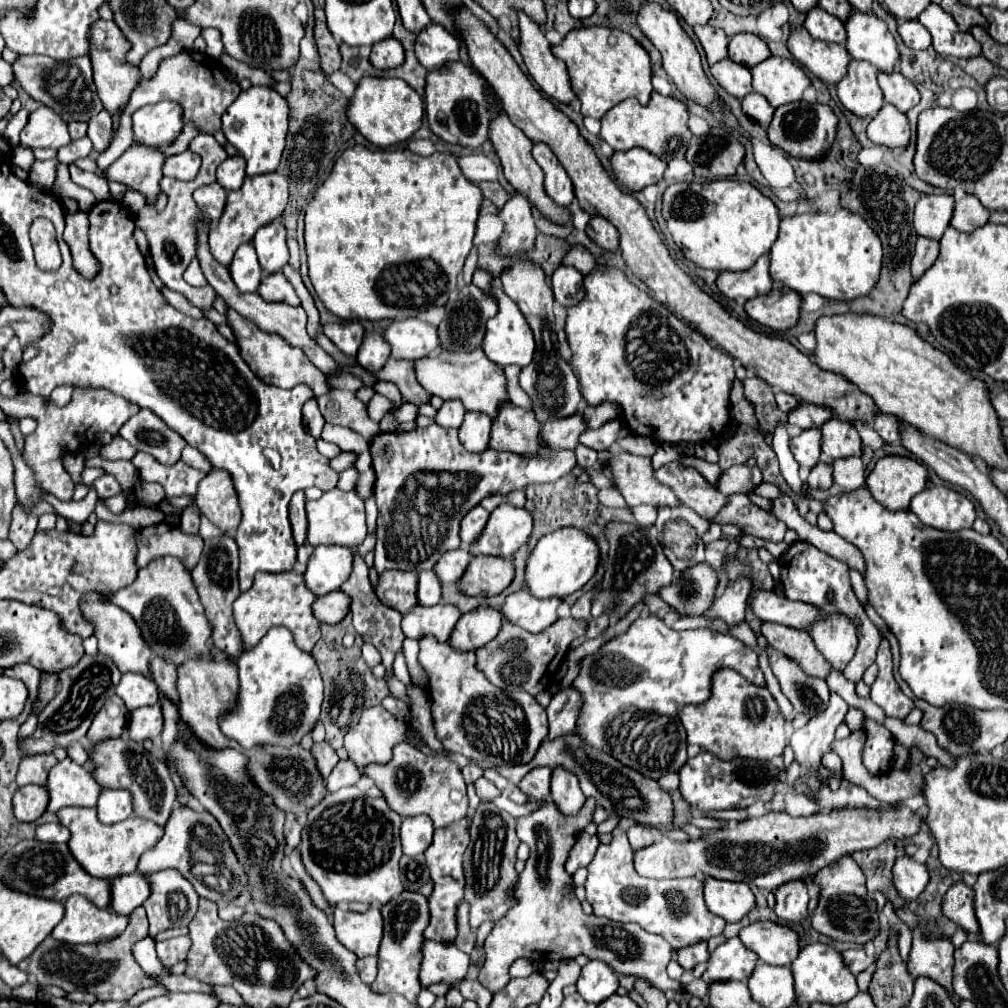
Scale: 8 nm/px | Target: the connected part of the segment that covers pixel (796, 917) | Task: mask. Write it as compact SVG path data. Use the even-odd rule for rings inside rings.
M795 879L779 885L775 891L775 913L785 921L803 921L807 917L807 885L809 879Z

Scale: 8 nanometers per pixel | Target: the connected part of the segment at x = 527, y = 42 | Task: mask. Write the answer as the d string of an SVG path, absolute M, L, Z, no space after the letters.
M519 13L519 29L519 51L525 59L529 75L549 97L553 97L559 103L571 105L577 99L577 95L571 87L565 63L551 53L551 45L545 39L543 31L525 13Z

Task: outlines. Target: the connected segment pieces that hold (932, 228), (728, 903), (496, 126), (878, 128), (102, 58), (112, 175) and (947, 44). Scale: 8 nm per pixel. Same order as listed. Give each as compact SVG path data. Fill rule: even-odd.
M923 195L915 207L915 231L921 237L939 241L949 227L949 217L953 215L951 195Z
M711 877L705 879L705 901L709 911L723 917L727 923L741 921L755 907L755 895L749 885Z
M505 111L501 113L501 117L497 117L491 123L491 143L493 143L493 147L495 147L495 151L497 151L499 159L501 159L503 175L513 185L513 189L519 191L519 193L523 193L539 209L539 213L545 219L549 219L549 221L553 221L557 225L571 225L571 211L567 207L561 207L561 205L549 201L549 197L547 197L547 193L543 189L543 171L541 171L541 167L537 165L537 161L531 155L533 143L525 137L525 133L521 133L521 129L517 129L509 121L509 117L507 117Z
M883 105L879 115L869 123L867 137L875 145L883 145L889 151L907 149L911 139L909 121L905 113L897 113L897 109L893 109L891 105Z
M95 21L91 27L91 63L93 63L93 77L95 77L95 85L97 85L97 93L99 99L105 107L105 111L109 111L111 115L115 115L123 105L127 105L133 89L137 87L137 83L141 81L141 73L137 67L129 65L125 55L131 49L131 43L125 39L125 35L121 33L121 29L117 29L115 21Z
M131 145L107 171L107 181L117 181L133 191L145 195L147 205L155 205L157 197L163 193L159 181L163 179L165 157L157 147Z
M931 3L921 15L919 23L931 33L933 47L943 57L977 57L981 55L981 45L967 31L959 31L953 17L939 5Z

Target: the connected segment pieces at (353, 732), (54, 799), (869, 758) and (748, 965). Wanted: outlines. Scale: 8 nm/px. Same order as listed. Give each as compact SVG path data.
M383 705L369 707L361 713L359 723L349 729L345 735L345 749L349 751L349 759L357 765L359 773L363 775L363 769L371 763L387 763L393 759L393 747L399 743L409 743L413 747L421 747L425 741L421 737L409 735L409 727L405 721L395 719Z
M65 757L49 771L47 791L51 797L47 811L55 813L67 805L95 807L101 793L101 785L97 785L97 781L83 765L77 765L69 757Z
M871 719L863 721L863 731L867 735L861 753L863 765L873 775L889 773L893 769L893 735L881 723L875 723Z
M739 937L727 939L721 943L709 957L709 961L697 965L693 969L697 979L707 983L717 981L747 981L753 973L759 957L751 949L747 949Z

